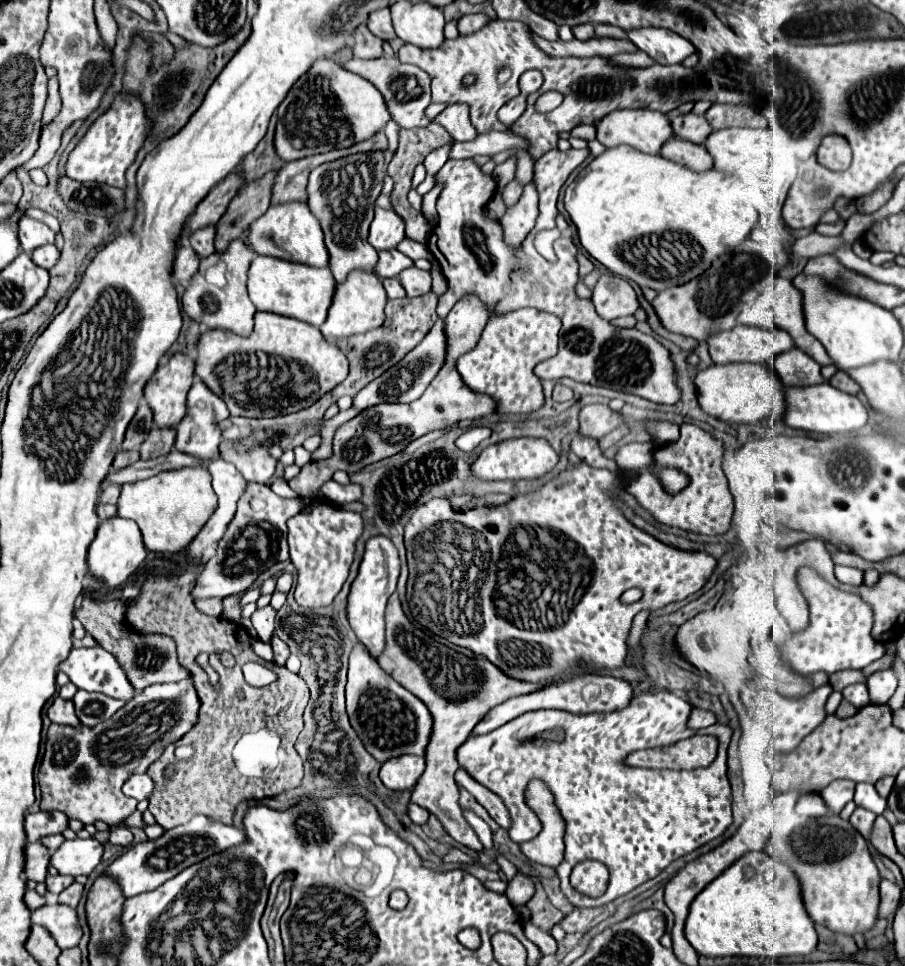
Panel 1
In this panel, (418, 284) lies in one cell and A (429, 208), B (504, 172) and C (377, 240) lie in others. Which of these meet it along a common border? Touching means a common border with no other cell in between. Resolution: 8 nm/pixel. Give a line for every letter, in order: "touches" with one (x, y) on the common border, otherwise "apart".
A: apart
B: apart
C: apart

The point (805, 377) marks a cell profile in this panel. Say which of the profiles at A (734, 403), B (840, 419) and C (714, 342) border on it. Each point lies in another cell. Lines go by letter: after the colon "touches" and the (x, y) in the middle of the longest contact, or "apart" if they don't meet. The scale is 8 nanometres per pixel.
A: touches (776, 374)
B: touches (802, 386)
C: touches (779, 354)

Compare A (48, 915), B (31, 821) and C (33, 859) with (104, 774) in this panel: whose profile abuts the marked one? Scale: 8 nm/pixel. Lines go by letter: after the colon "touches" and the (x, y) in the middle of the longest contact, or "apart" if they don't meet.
A: apart
B: touches (57, 810)
C: apart

